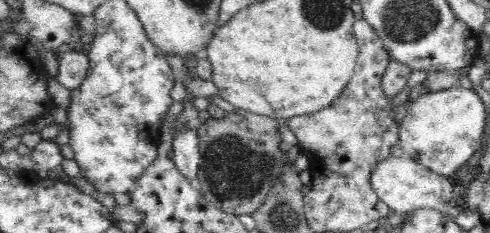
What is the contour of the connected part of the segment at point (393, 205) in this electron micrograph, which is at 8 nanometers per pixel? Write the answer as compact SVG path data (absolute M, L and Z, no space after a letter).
M391 155L373 170L371 185L381 202L396 213L405 215L423 209L439 211L449 206L449 202L453 199L455 183L426 169L409 156L397 158Z

